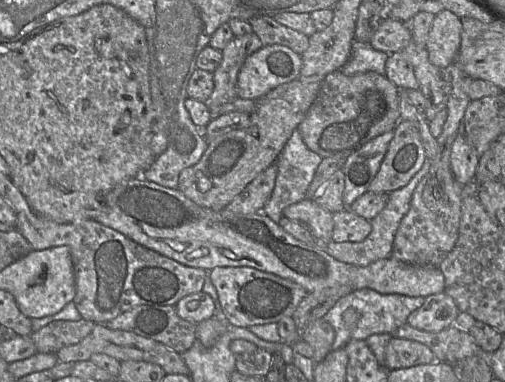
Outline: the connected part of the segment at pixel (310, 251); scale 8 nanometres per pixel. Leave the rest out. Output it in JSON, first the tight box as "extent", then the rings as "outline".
{"extent":[94,177,445,298],"outline":[[[142,177],[125,180],[112,189],[100,209],[95,210],[94,220],[186,266],[202,268],[206,271],[215,267],[253,267],[291,280],[302,286],[308,294],[329,287],[350,285],[355,290],[370,288],[381,294],[425,298],[444,292],[445,289],[444,275],[438,266],[405,263],[392,256],[365,266],[343,263],[331,257],[325,250],[297,240],[262,212],[237,214],[226,209],[206,208],[187,198],[178,189],[167,188]]]}

